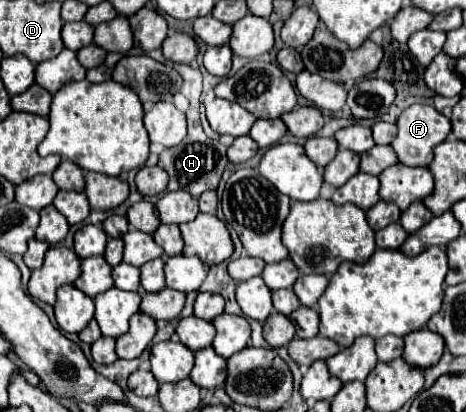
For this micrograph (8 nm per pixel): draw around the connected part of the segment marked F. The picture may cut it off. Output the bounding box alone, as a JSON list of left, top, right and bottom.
[392,104,450,166]

